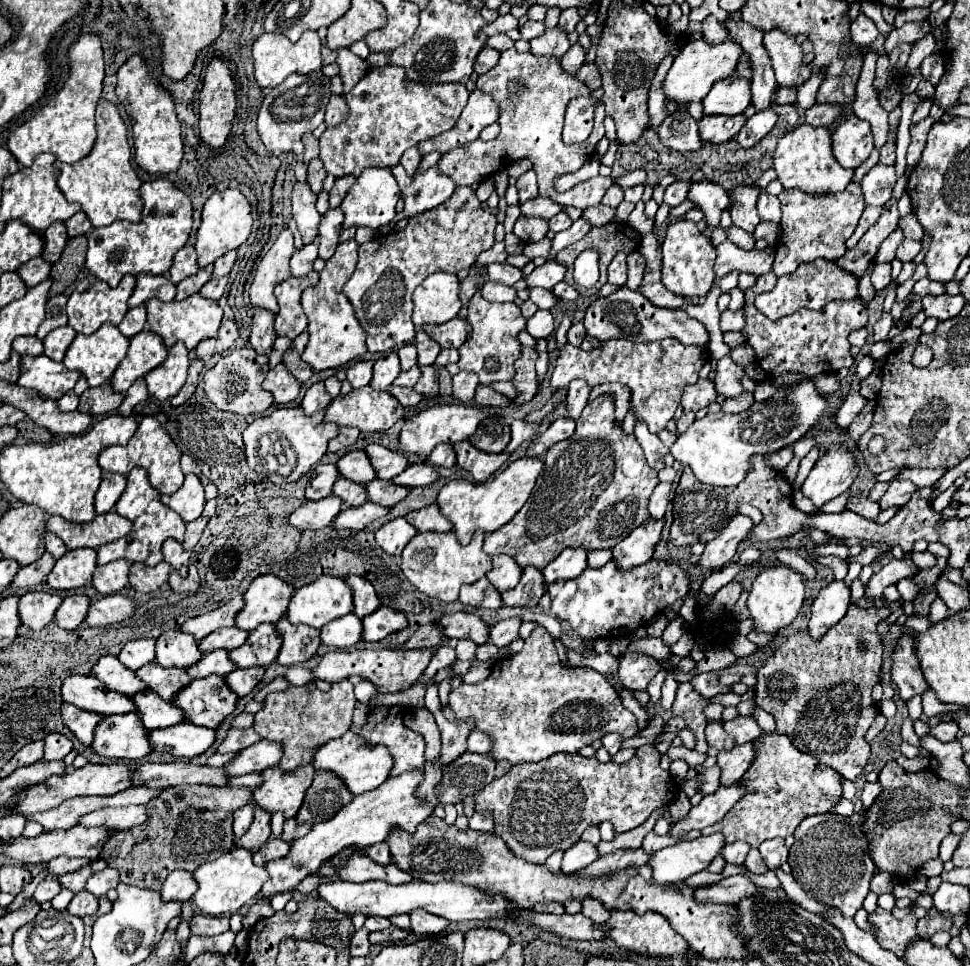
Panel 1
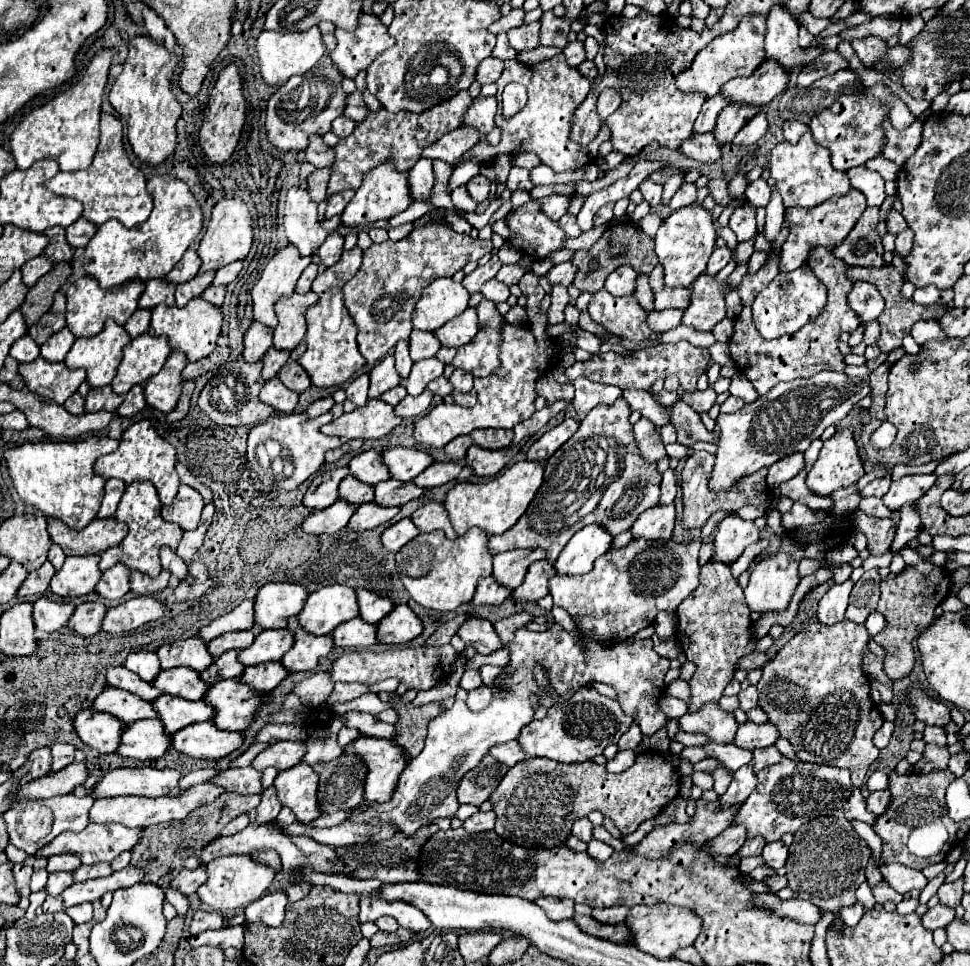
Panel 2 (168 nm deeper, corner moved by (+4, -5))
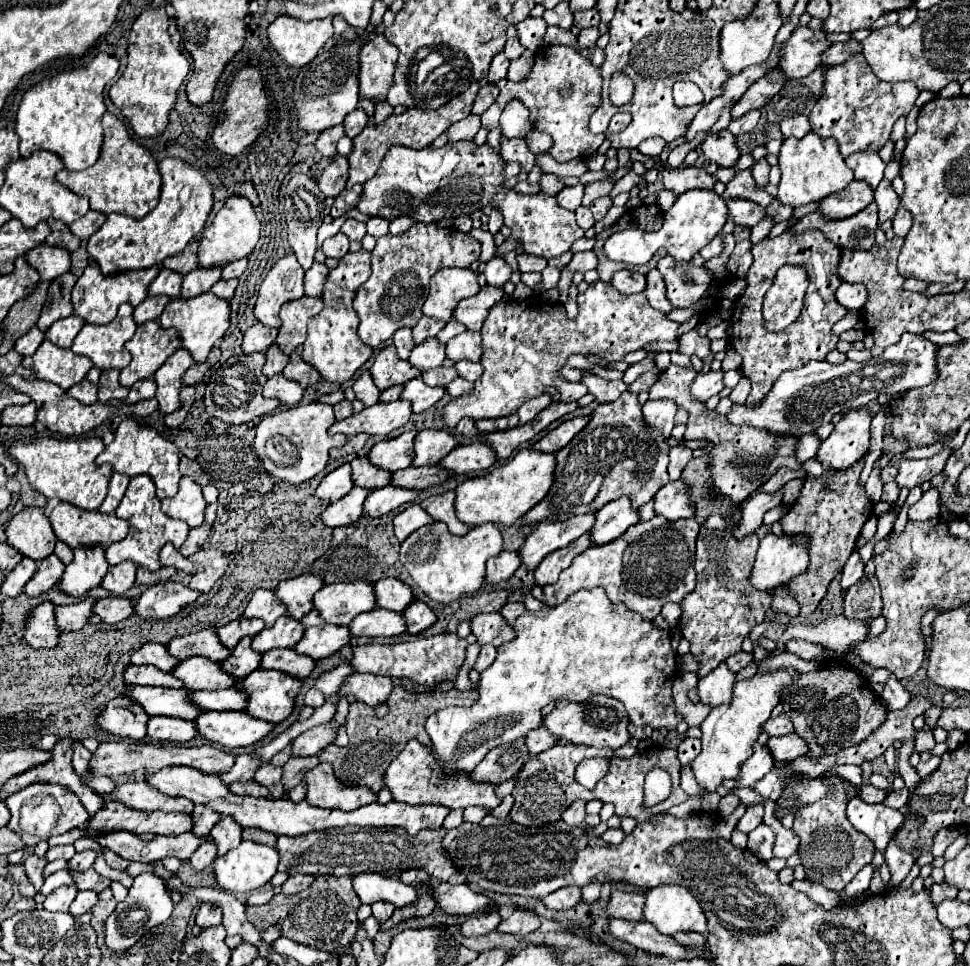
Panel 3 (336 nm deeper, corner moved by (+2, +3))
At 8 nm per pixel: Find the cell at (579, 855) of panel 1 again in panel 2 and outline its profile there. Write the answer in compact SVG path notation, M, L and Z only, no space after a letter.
M590 840L590 846L588 846L588 854L594 856L596 860L606 860L610 858L610 854L614 852L614 848L606 842L600 842L600 840Z

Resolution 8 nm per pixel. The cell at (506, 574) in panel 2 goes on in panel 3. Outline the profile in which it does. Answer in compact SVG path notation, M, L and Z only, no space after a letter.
M594 514L574 516L566 522L542 522L542 524L538 524L534 528L534 532L524 540L524 544L518 550L520 562L528 570L534 570L546 554L568 546L572 540L576 540L578 536L588 532L592 524L594 524Z

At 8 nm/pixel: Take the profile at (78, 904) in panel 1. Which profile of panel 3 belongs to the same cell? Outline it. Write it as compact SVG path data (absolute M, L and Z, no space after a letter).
M78 892L76 900L70 906L70 914L72 916L82 916L82 914L90 912L96 902L98 902L98 894L96 892Z

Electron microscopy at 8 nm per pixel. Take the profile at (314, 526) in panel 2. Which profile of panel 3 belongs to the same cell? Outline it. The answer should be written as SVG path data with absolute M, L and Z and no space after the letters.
M352 488L344 498L340 498L338 502L330 504L324 510L324 516L322 516L324 524L330 528L336 528L336 526L348 526L356 522L362 514L362 504L368 494L370 492L364 488Z

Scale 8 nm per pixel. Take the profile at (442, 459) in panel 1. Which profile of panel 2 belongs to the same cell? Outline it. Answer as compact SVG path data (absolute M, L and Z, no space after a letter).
M458 436L458 438L454 438L450 444L444 446L444 452L446 452L452 460L462 462L462 460L466 458L466 452L468 452L470 446L472 446L470 436Z

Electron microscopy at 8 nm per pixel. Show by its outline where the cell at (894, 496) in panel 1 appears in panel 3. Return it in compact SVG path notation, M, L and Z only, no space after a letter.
M944 448L940 454L928 458L928 460L904 460L898 468L898 476L896 476L896 484L900 488L916 488L922 486L924 482L932 480L936 474L940 474L944 470L944 464L950 456L950 448Z

